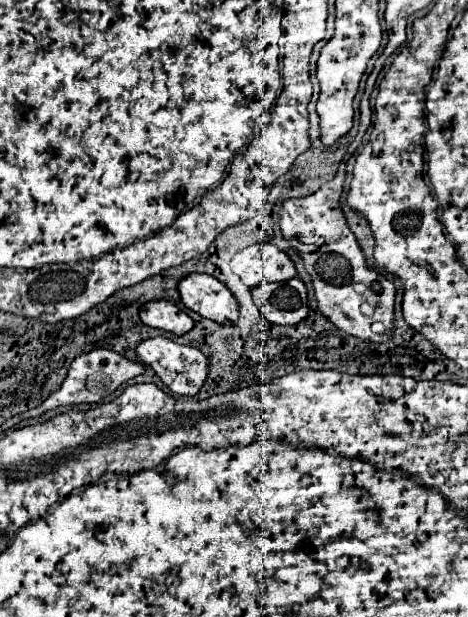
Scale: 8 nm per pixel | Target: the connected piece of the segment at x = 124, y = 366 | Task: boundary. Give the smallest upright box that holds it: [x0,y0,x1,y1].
[25,349,145,417]

